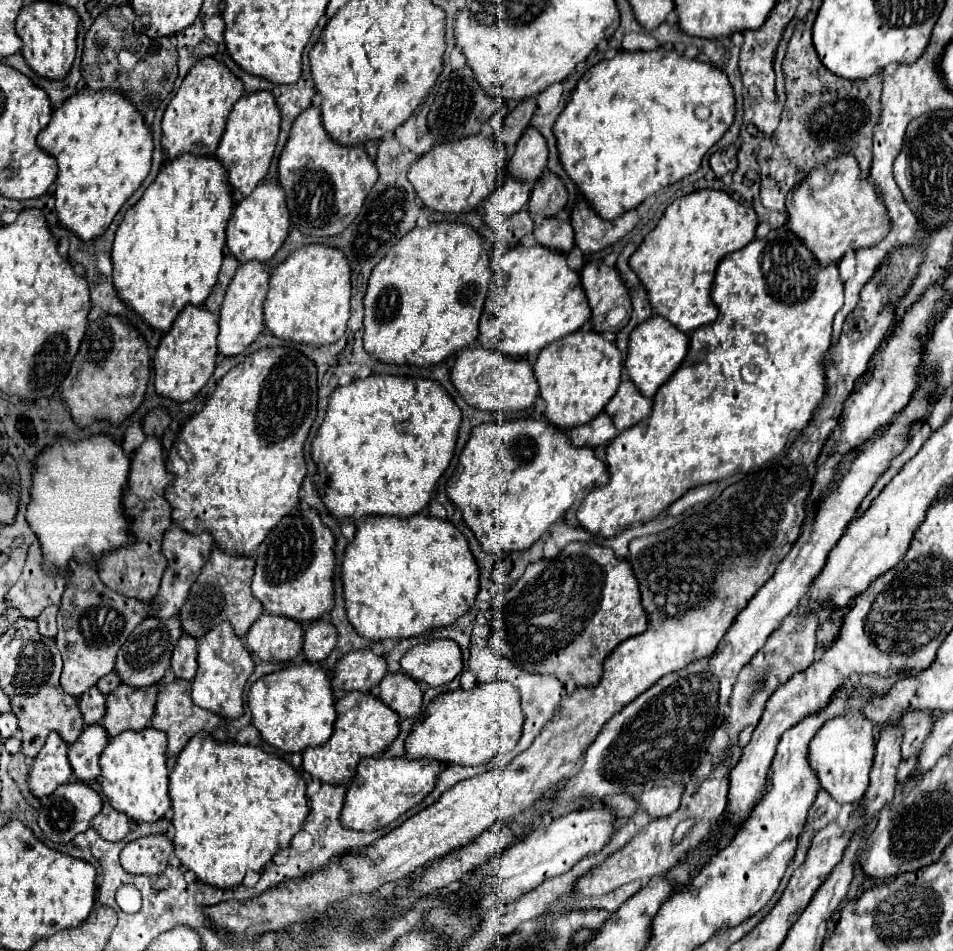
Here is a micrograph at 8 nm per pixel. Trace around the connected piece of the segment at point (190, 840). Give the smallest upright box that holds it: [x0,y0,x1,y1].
[170,733,310,889]

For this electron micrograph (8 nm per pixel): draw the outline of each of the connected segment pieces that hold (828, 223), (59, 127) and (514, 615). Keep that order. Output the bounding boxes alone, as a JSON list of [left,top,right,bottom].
[[786,155,892,265],[38,87,152,241],[490,543,648,687]]

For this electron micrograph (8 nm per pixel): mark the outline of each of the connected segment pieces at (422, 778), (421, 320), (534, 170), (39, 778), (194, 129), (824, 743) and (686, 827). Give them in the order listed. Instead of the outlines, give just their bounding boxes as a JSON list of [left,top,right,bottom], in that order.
[[340,757,440,831],[364,223,492,367],[508,127,548,183],[28,733,72,797],[162,57,244,159],[808,711,874,803],[672,819,696,843]]

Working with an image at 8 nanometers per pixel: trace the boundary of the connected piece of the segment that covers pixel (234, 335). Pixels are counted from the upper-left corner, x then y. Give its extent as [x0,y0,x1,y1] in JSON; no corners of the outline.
[218,261,270,357]

